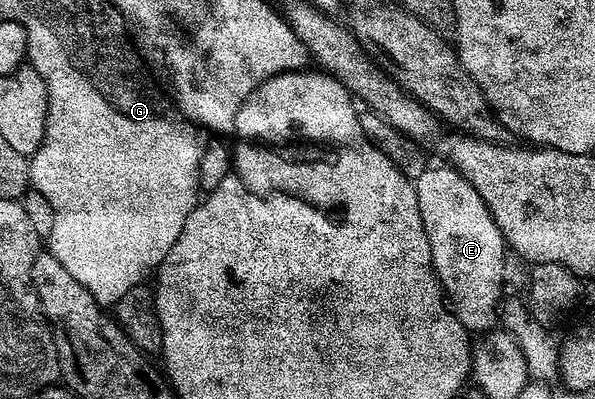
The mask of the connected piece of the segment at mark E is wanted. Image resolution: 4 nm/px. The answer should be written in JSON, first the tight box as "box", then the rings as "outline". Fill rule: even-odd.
{"box":[414,165,508,334],"outline":[[[430,165],[414,184],[423,230],[430,242],[432,266],[452,312],[471,334],[495,330],[508,256],[501,229],[473,185],[450,165]]]}

